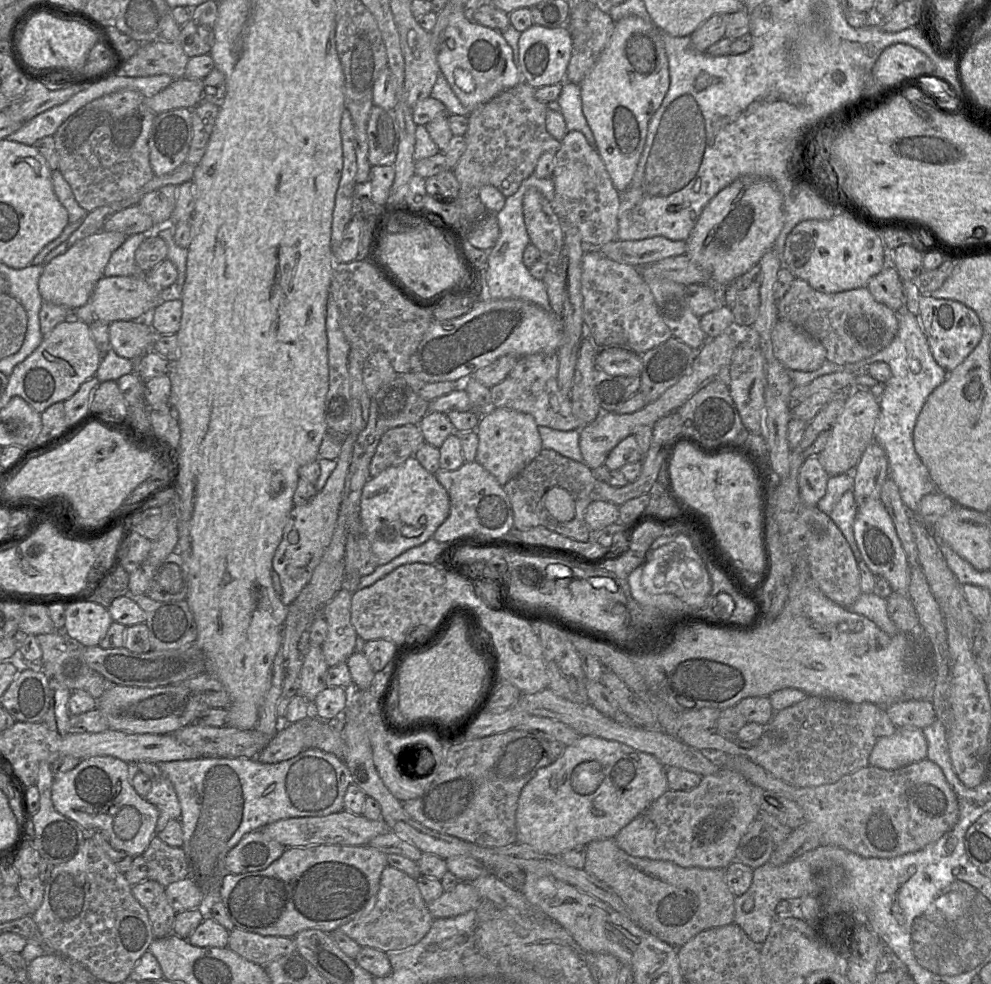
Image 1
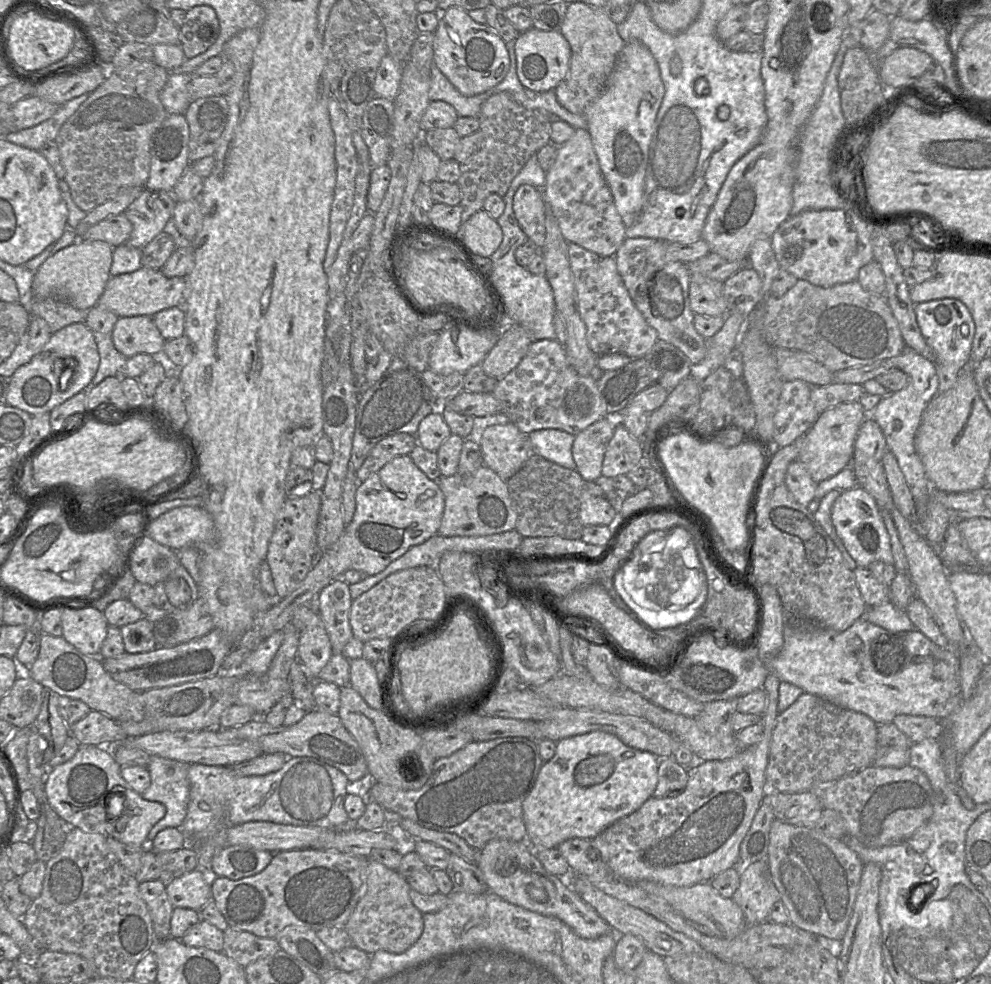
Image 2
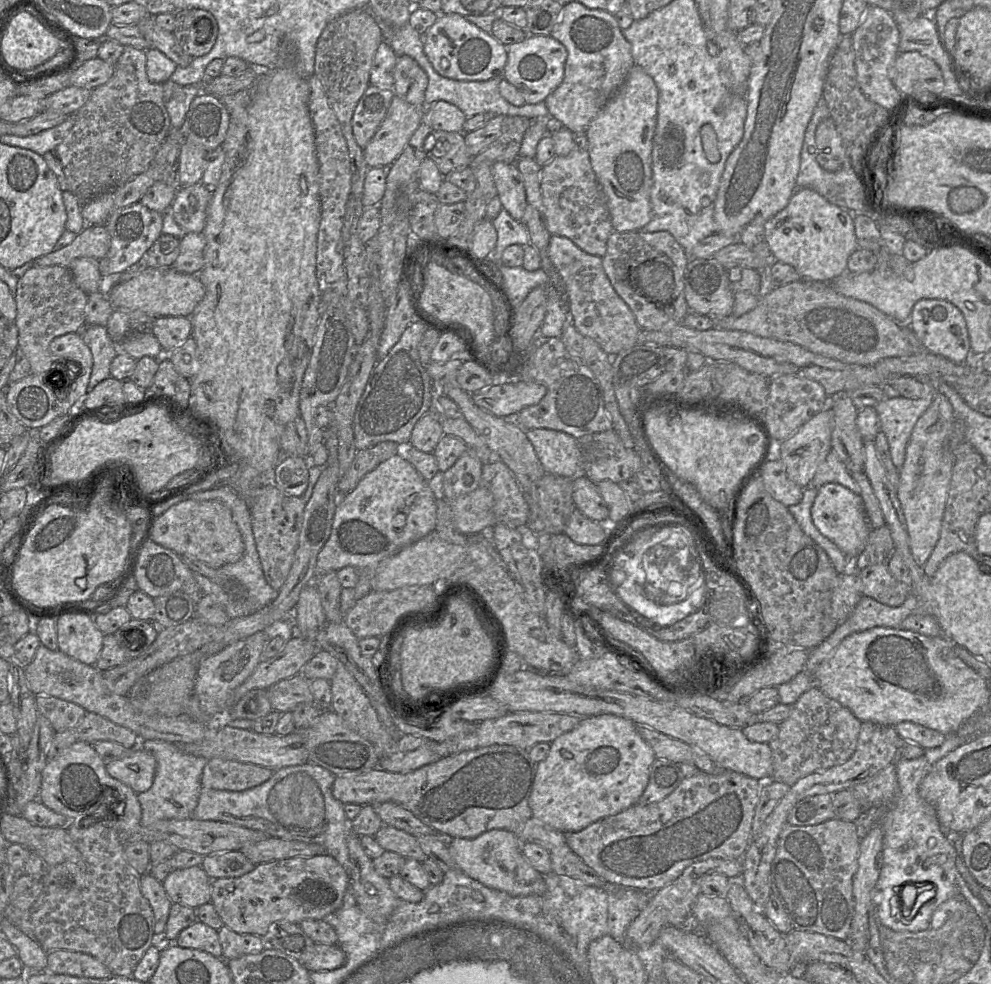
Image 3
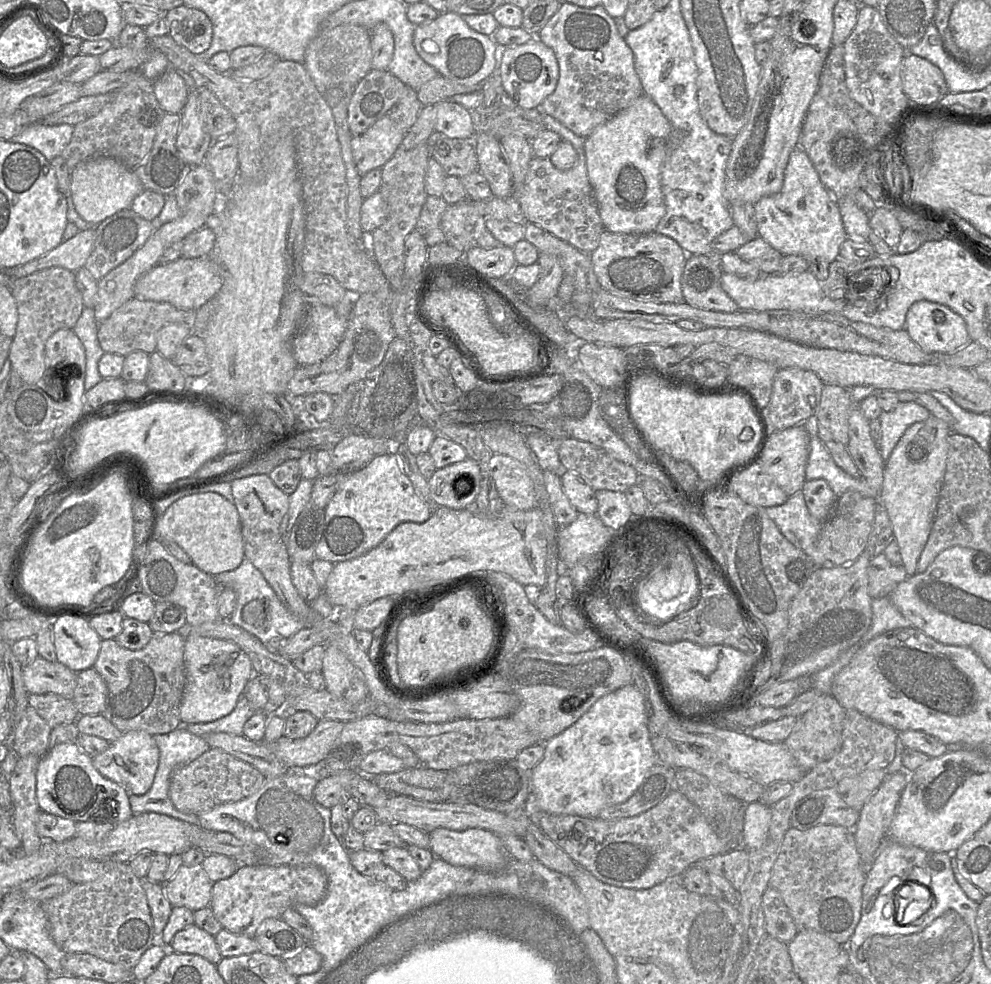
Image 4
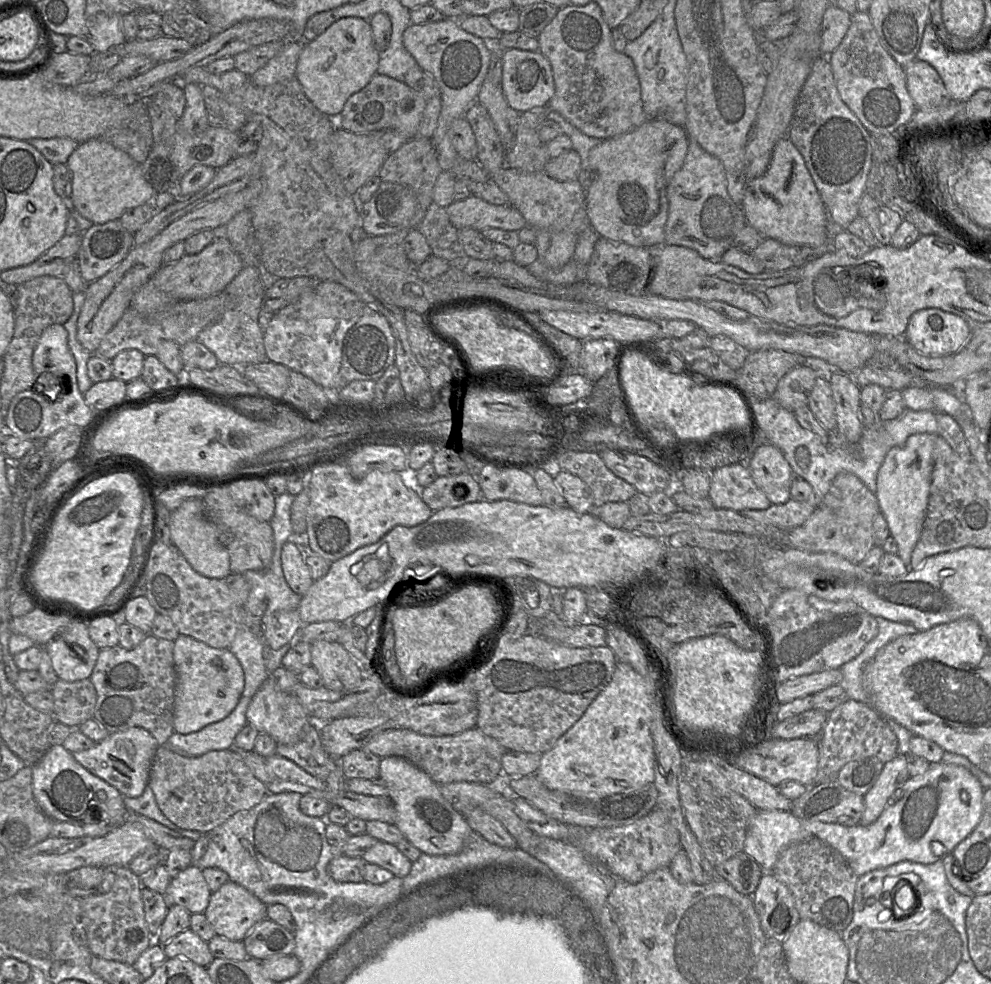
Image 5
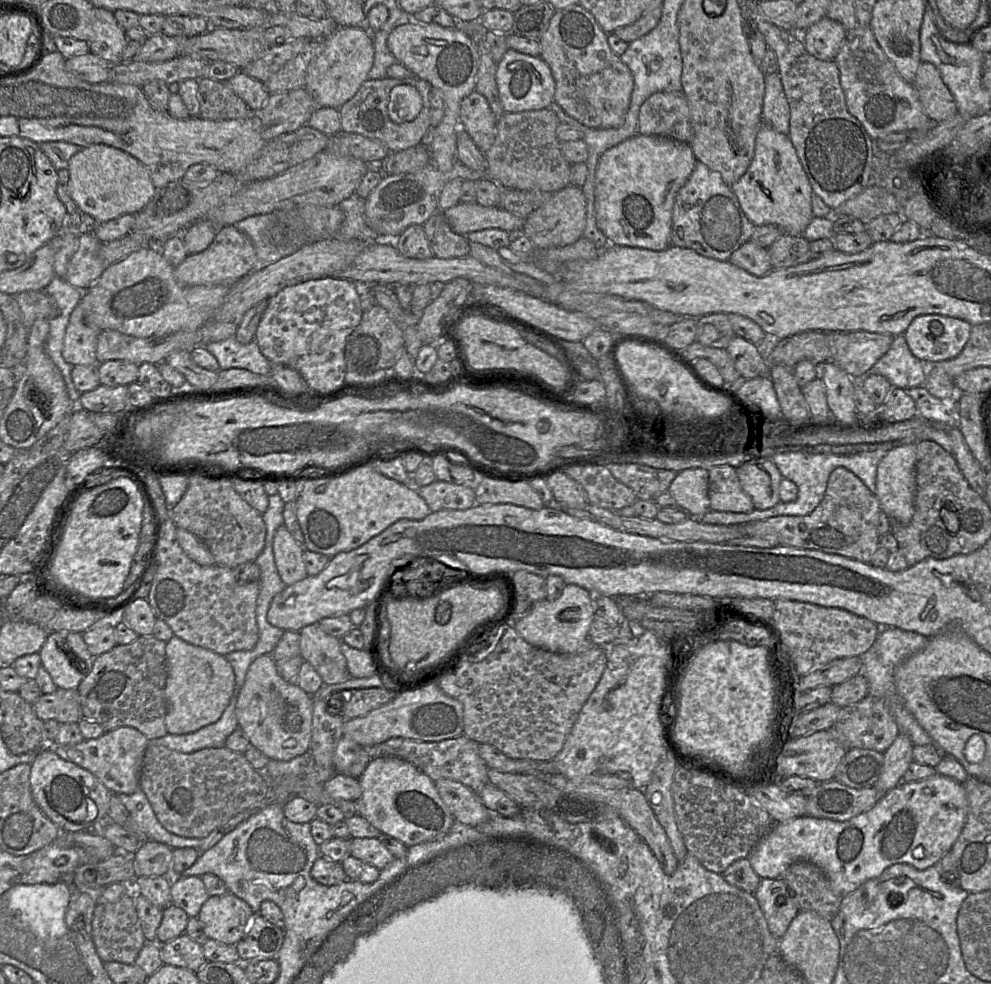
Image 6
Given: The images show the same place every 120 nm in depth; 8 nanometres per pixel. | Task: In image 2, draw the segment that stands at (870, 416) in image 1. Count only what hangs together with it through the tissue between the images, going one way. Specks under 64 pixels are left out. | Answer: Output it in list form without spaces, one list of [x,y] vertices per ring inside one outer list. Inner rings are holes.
[[[859,401],[843,403],[820,413],[813,426],[802,436],[797,460],[806,466],[816,483],[835,476],[851,465],[857,434],[867,416]]]

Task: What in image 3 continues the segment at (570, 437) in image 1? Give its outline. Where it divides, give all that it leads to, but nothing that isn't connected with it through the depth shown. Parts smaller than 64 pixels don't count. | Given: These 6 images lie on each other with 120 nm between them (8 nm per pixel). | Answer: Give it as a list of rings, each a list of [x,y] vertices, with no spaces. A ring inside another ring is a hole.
[[[537,428],[526,430],[526,437],[546,473],[569,479],[581,473],[581,445],[571,435]]]

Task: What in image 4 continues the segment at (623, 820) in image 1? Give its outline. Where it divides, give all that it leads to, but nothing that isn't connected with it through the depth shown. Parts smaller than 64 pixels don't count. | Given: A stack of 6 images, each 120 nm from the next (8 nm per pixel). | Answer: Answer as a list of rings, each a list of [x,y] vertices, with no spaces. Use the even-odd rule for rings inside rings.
[[[633,684],[602,696],[572,726],[543,744],[544,758],[531,771],[532,794],[536,809],[553,815],[597,818],[603,809],[627,801],[656,763],[646,701]]]

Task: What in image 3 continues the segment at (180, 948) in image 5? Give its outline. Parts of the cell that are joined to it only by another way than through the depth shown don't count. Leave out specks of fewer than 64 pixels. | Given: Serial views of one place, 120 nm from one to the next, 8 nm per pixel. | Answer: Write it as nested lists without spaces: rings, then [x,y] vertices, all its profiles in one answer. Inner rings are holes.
[[[196,921],[183,929],[176,938],[175,943],[182,948],[198,949],[217,958],[222,958],[218,931],[200,921]]]

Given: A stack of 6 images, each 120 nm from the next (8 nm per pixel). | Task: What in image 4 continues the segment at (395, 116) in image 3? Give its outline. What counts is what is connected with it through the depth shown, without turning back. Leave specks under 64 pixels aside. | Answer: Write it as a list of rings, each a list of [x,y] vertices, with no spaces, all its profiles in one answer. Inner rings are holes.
[[[386,115],[374,123],[363,134],[352,136],[351,149],[353,161],[361,177],[373,169],[381,169],[401,147],[406,131]]]

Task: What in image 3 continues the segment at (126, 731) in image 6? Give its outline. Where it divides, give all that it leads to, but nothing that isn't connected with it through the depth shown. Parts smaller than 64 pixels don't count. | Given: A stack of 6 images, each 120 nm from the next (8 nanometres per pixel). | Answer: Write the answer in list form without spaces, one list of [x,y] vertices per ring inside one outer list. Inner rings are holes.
[[[133,747],[131,754],[106,764],[107,773],[129,786],[135,793],[147,791],[156,772],[155,757],[141,747]]]

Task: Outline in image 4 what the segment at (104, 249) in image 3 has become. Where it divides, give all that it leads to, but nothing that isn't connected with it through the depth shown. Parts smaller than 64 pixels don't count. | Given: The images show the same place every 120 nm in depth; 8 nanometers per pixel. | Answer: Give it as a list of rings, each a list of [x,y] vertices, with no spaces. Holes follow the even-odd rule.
[[[93,227],[79,231],[74,237],[62,242],[45,255],[7,271],[13,278],[21,278],[51,267],[62,267],[76,272],[84,267],[91,255],[95,237]]]

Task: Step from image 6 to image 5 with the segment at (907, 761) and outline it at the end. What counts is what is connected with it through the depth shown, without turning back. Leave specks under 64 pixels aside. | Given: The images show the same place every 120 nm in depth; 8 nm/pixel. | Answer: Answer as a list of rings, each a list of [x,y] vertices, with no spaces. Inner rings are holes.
[[[898,754],[886,762],[876,783],[864,795],[865,810],[858,824],[867,826],[874,823],[894,792],[909,778],[907,755]]]

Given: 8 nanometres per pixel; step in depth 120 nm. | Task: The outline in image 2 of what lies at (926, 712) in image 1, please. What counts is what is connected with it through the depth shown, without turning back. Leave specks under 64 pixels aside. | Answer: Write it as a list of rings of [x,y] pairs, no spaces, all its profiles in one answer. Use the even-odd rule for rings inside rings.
[[[897,715],[892,723],[912,743],[921,742],[926,739],[940,739],[943,734],[941,721],[933,717]]]

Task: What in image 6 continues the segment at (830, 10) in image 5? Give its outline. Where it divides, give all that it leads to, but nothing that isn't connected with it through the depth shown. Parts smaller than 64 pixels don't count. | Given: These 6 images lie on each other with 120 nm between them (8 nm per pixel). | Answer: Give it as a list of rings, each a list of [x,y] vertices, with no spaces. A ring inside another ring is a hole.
[[[828,17],[822,18],[820,21],[814,23],[803,32],[800,33],[803,44],[807,52],[819,60],[834,60],[845,37],[846,29],[841,23],[832,20]]]

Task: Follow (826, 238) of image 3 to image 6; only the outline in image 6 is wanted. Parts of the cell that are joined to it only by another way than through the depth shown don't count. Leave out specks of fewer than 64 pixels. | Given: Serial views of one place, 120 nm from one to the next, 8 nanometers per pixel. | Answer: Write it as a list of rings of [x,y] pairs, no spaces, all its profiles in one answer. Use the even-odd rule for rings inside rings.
[[[763,124],[747,171],[730,186],[747,218],[757,226],[777,225],[784,234],[802,235],[813,219],[813,189],[795,147],[786,134]]]

